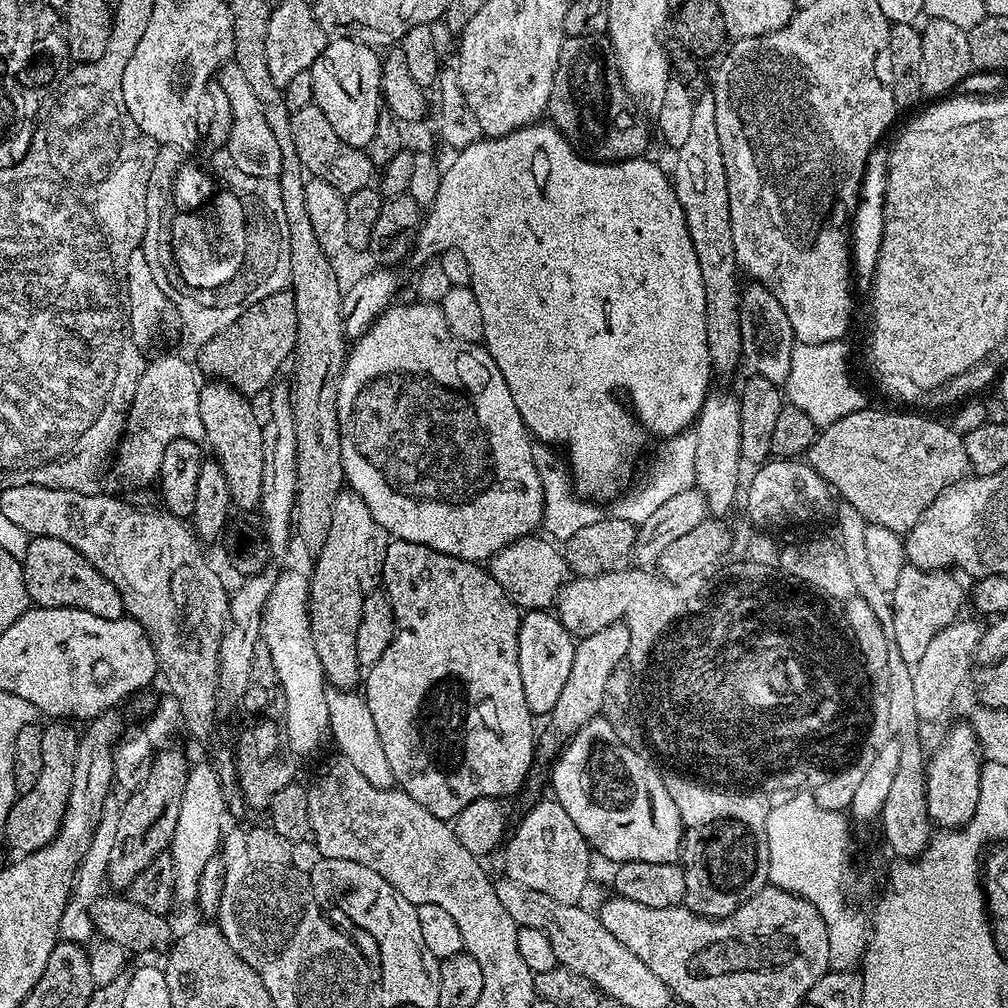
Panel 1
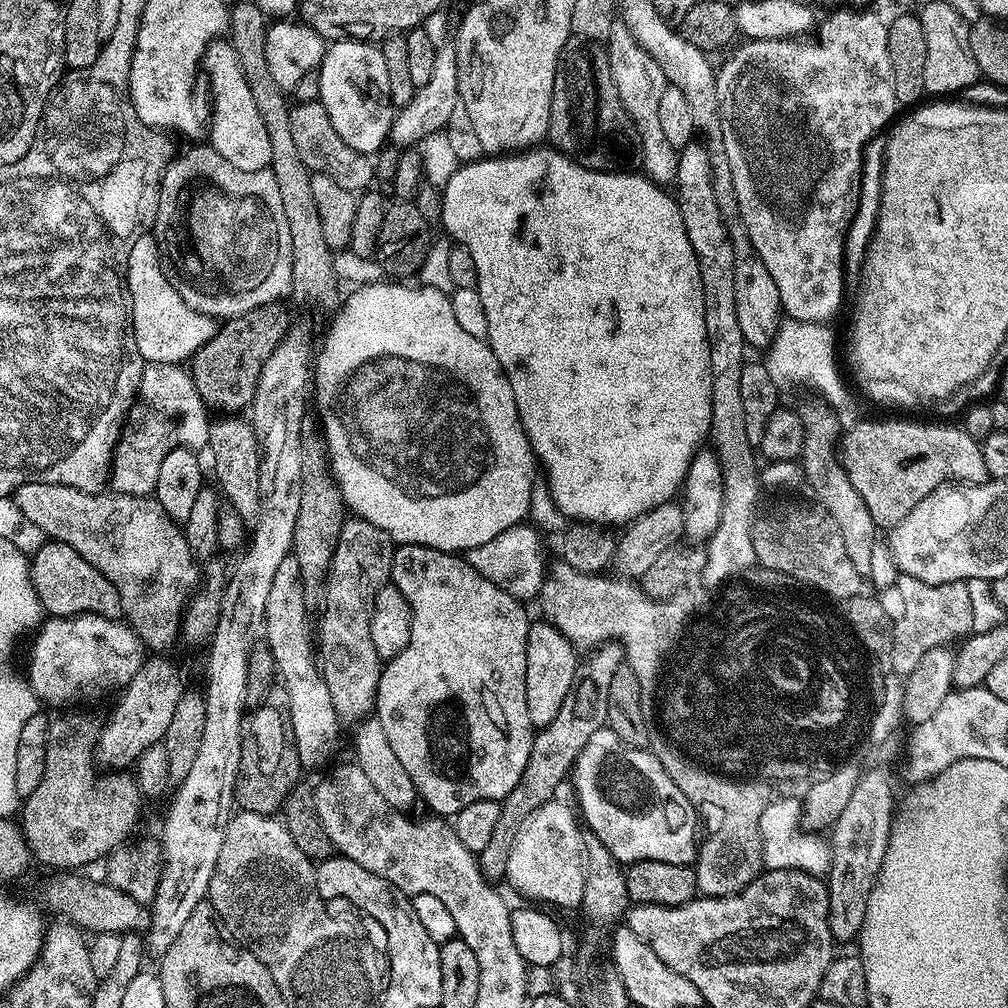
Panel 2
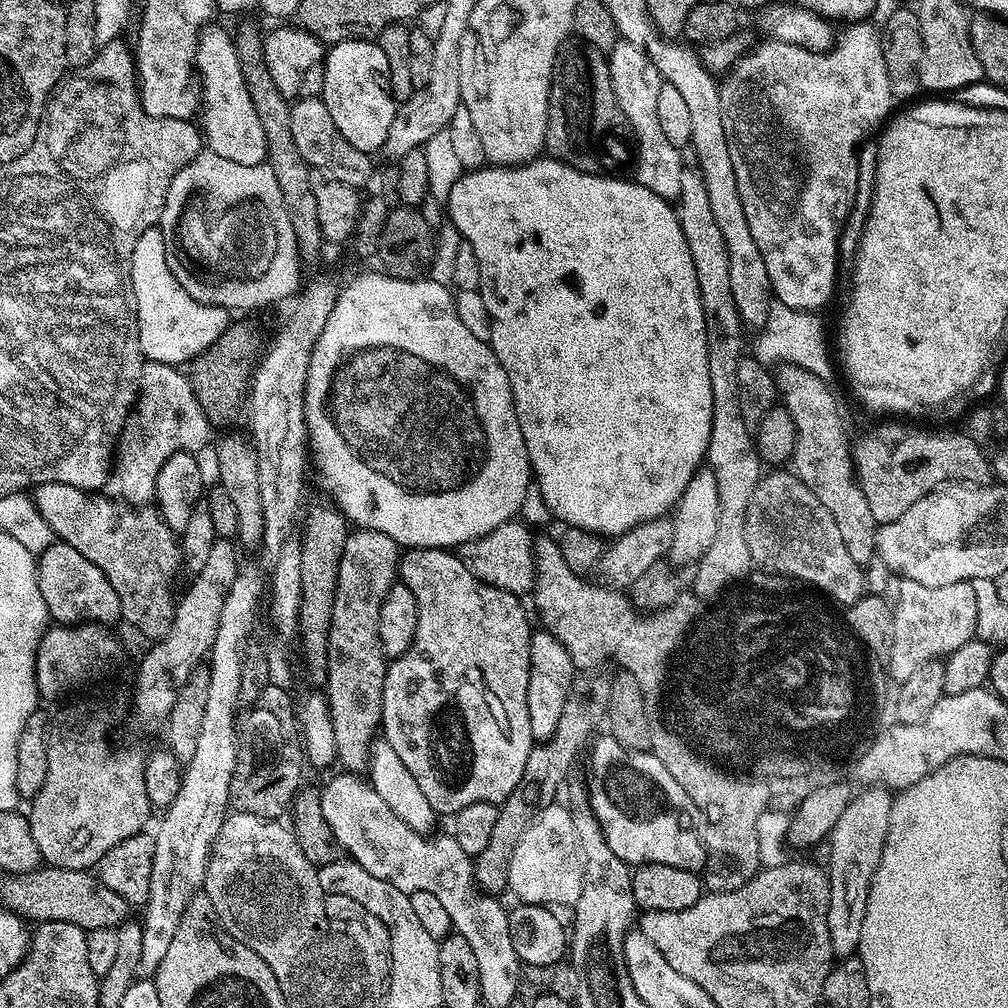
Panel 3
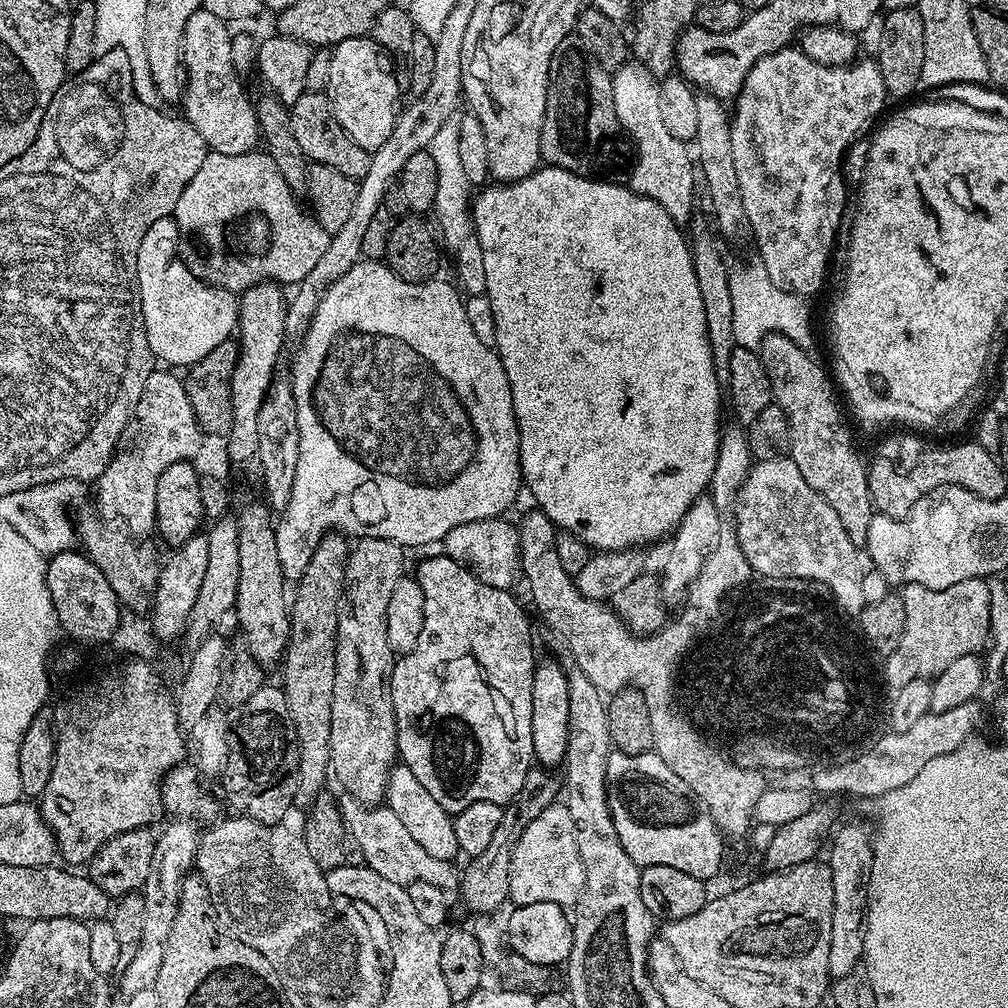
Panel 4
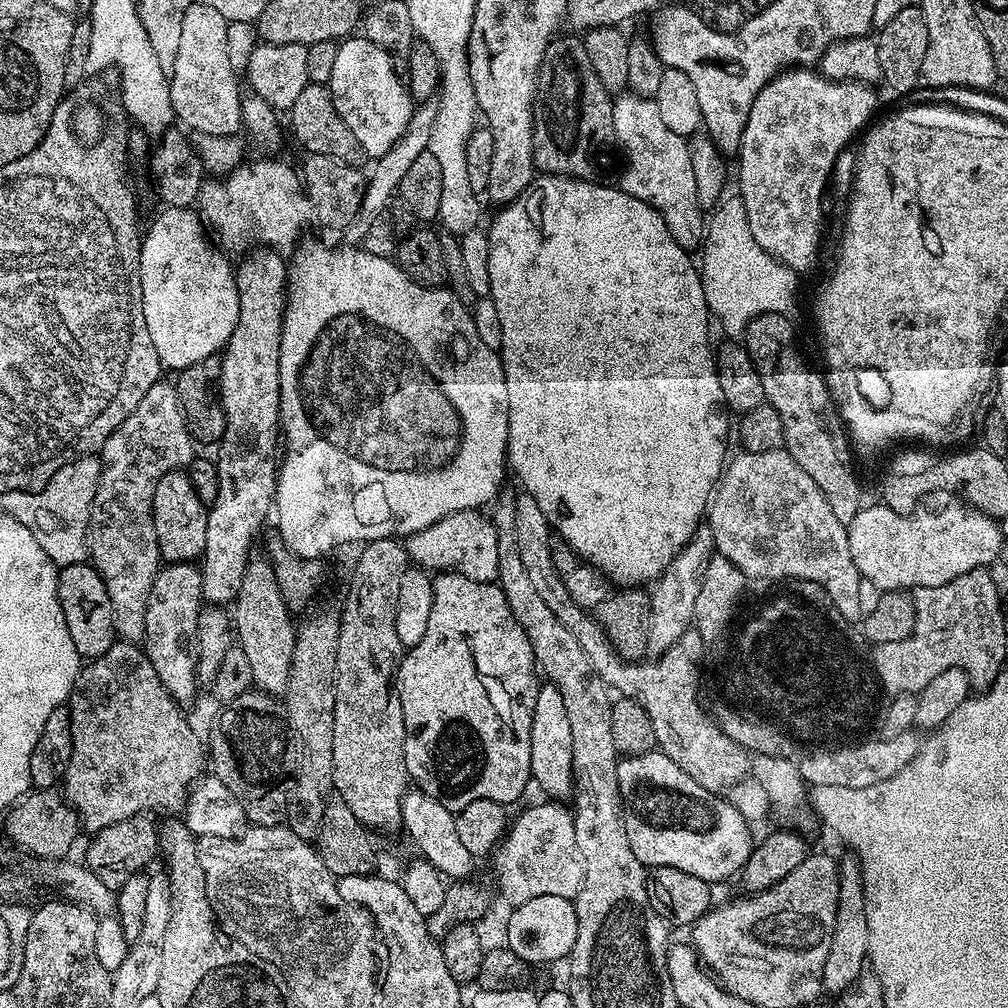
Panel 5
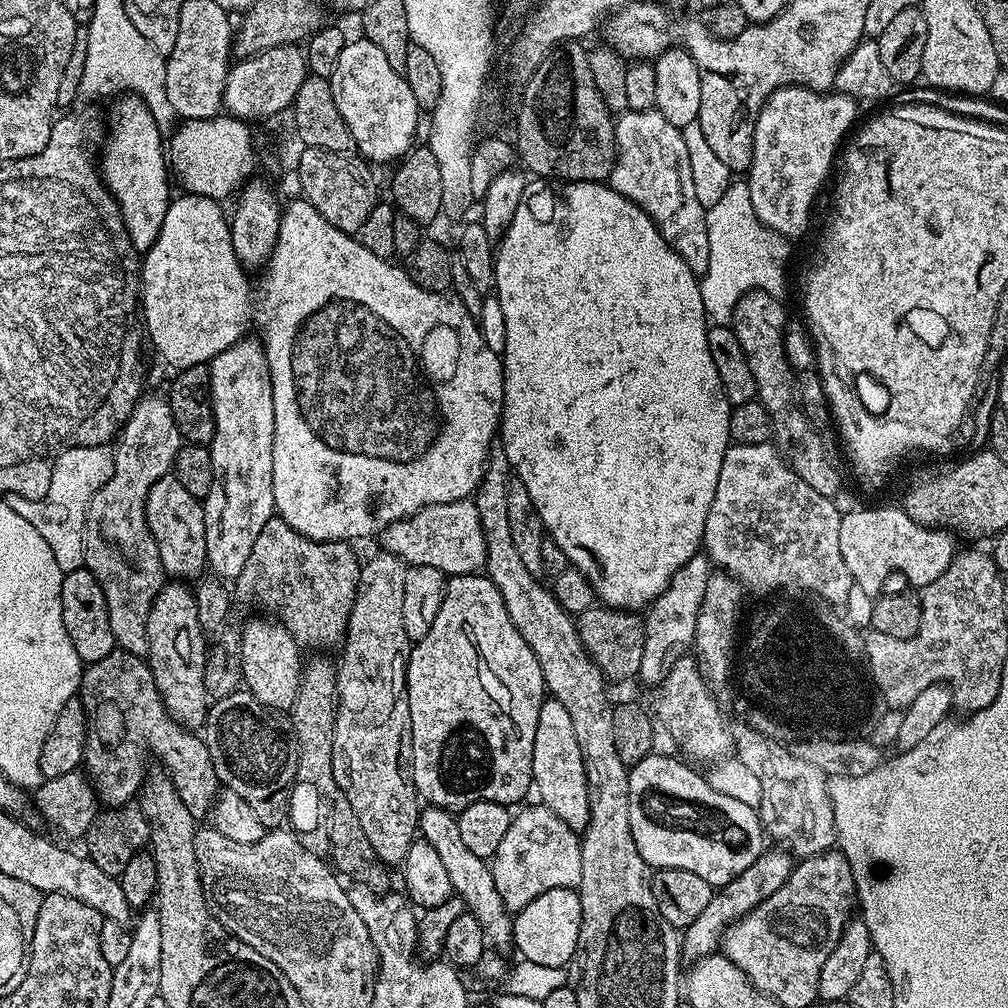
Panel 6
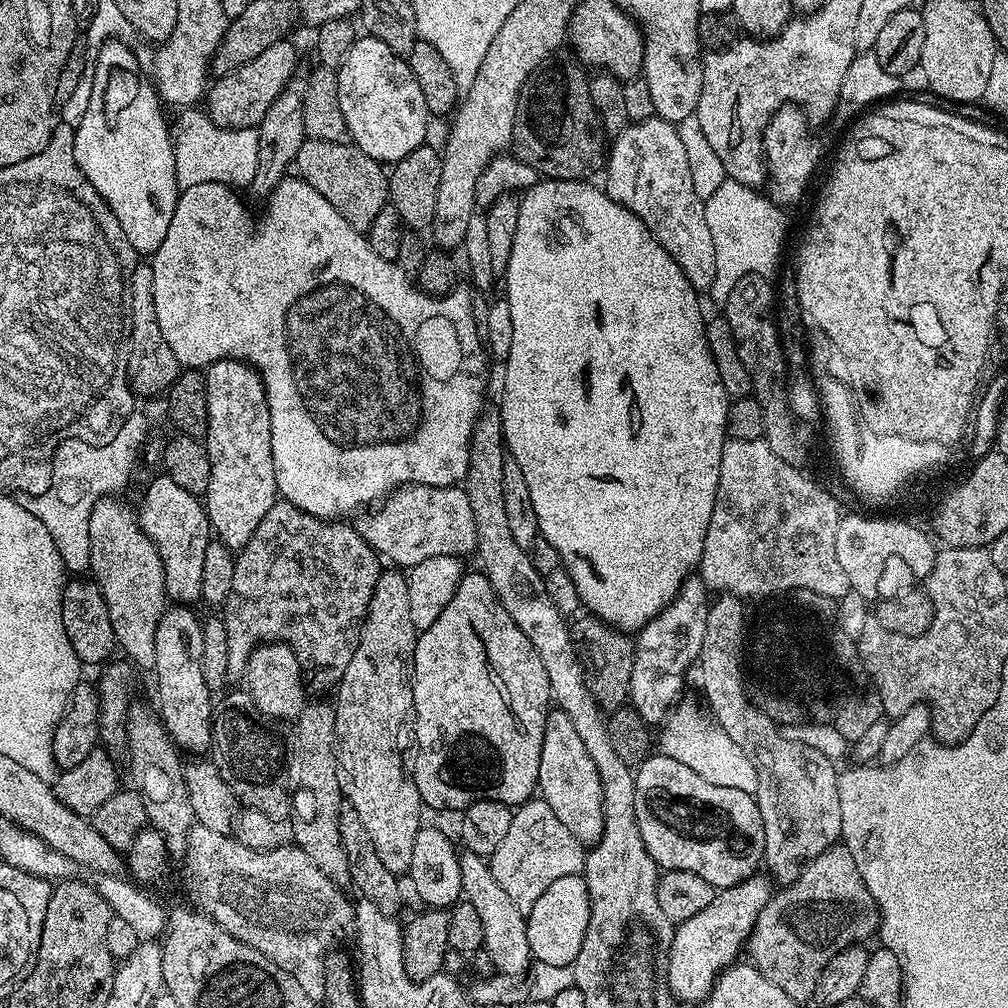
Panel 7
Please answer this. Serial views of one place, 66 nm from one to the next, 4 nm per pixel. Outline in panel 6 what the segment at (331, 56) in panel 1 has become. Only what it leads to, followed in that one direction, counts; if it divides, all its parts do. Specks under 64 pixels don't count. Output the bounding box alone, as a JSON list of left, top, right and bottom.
[330,38,422,166]

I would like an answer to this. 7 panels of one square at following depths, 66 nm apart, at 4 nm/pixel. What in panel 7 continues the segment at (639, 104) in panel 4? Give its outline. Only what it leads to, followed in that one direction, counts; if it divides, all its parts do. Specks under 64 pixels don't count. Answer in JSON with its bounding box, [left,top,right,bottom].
[602,118,714,290]

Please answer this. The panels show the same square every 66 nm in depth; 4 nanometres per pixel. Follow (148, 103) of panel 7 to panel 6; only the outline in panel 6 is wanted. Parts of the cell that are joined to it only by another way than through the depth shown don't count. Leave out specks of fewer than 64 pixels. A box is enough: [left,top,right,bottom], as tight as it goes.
[100,98,170,254]

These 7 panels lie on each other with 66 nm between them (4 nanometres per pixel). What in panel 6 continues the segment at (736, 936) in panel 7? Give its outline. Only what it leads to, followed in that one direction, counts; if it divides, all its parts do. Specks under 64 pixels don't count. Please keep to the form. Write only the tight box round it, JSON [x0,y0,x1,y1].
[682,850,794,958]

